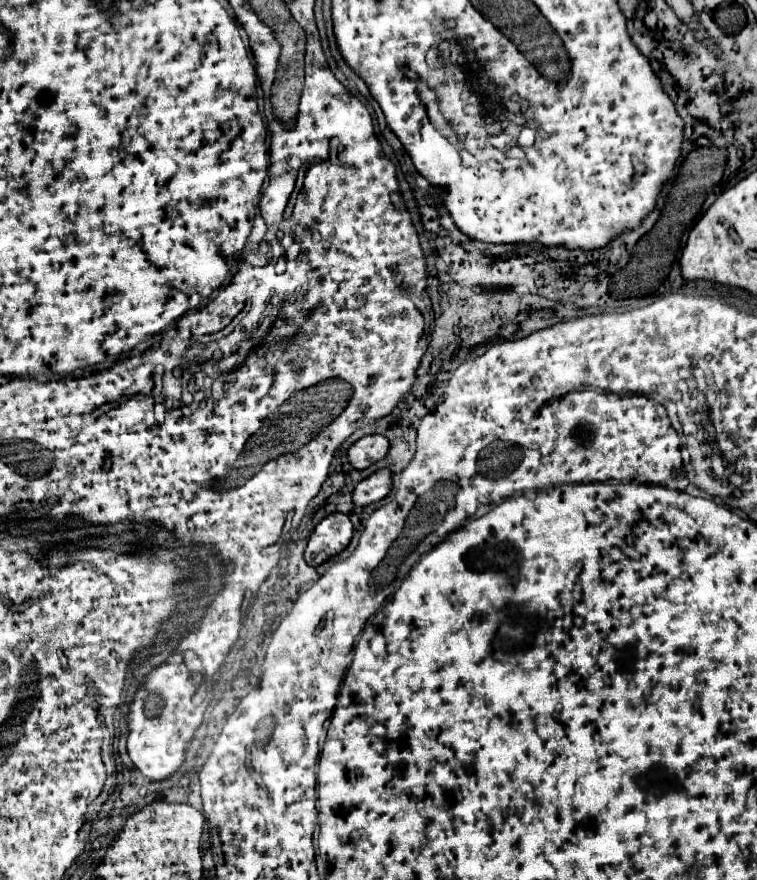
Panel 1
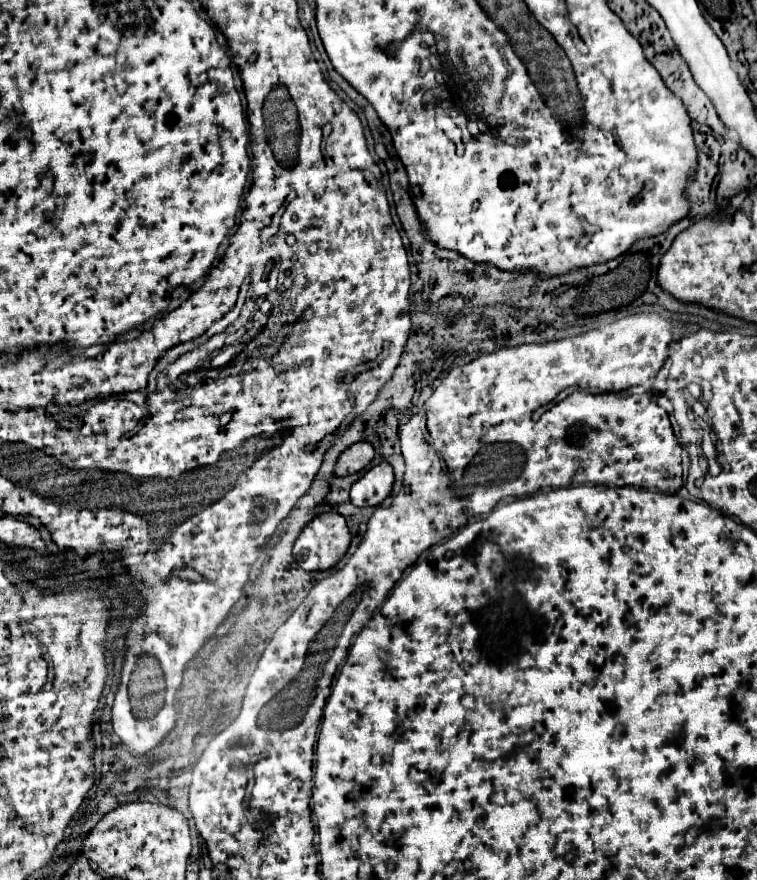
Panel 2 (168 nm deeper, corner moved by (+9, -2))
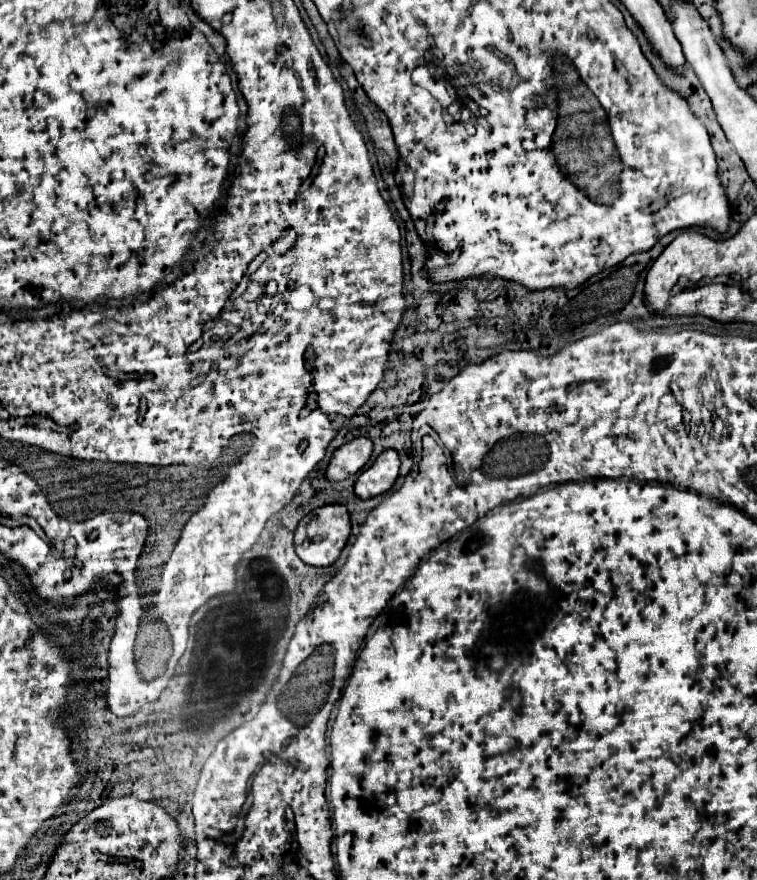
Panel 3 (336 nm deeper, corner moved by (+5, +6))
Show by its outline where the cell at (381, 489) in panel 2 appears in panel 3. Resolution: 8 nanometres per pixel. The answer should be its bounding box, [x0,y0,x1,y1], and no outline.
[354,449,400,499]

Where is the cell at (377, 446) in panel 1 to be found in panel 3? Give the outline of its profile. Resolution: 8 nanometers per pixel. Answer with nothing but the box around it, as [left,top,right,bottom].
[326,437,372,481]

